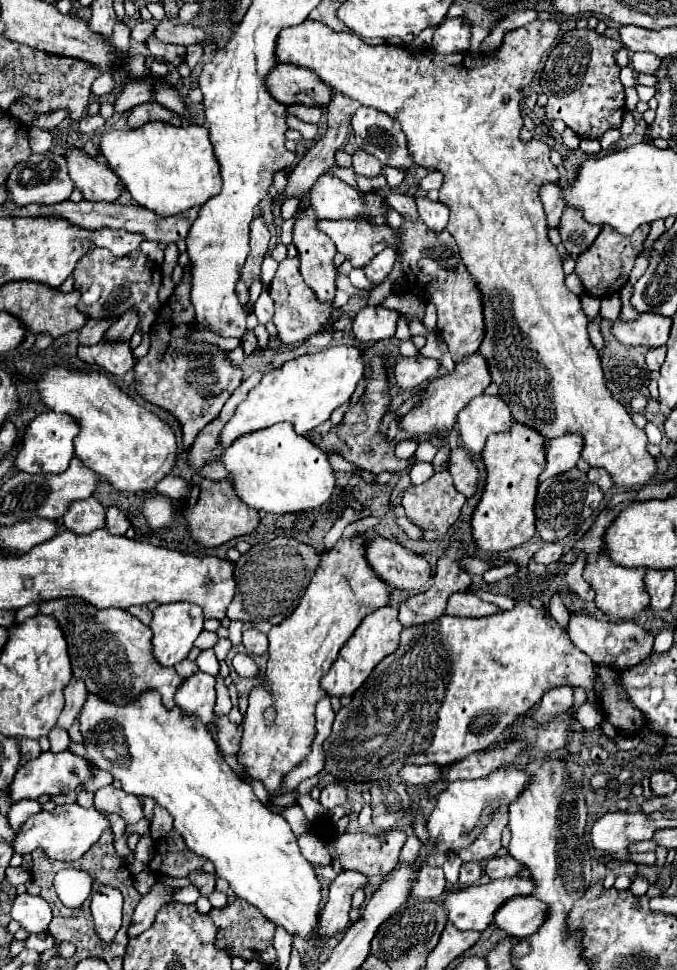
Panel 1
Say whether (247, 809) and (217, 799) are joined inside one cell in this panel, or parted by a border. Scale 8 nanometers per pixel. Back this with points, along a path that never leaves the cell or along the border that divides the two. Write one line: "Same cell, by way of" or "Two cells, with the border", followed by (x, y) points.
Same cell, by way of (242, 814)

